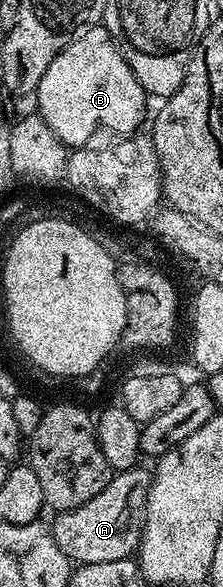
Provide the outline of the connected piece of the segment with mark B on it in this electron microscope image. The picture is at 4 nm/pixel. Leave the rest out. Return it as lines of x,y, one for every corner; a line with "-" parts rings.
102,24
83,29
48,64
48,72
40,76
37,98
36,113
67,148
85,147
97,126
107,126
118,136
133,135
146,114
148,101
145,88

